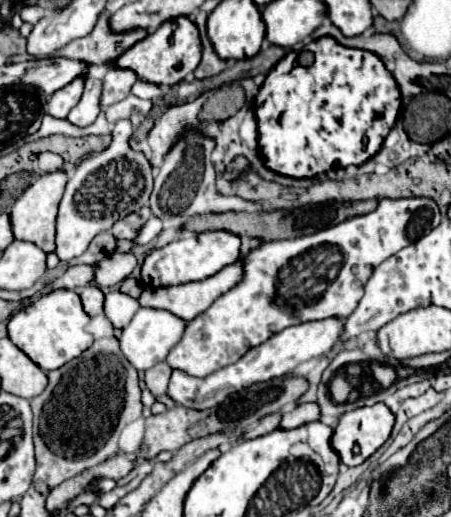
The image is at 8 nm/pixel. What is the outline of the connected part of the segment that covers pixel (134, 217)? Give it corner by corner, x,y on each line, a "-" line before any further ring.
142,207
140,211
136,211
136,213
120,219
116,223
116,227
112,227
112,235
116,235
116,239
130,239
132,241
132,239
136,239
138,231
144,227
144,223
150,217
152,217
150,207

